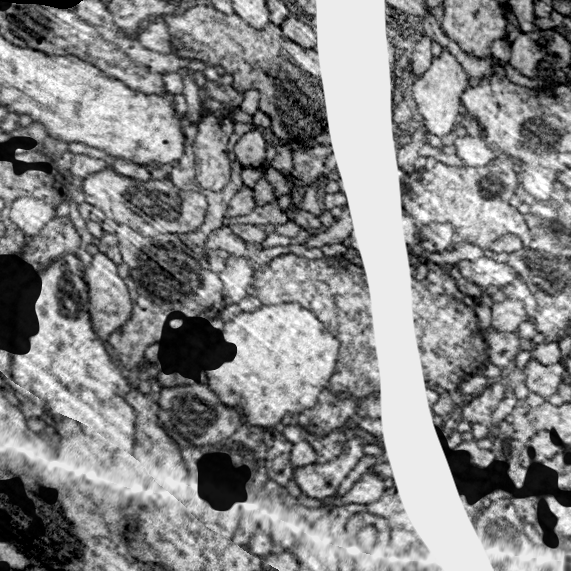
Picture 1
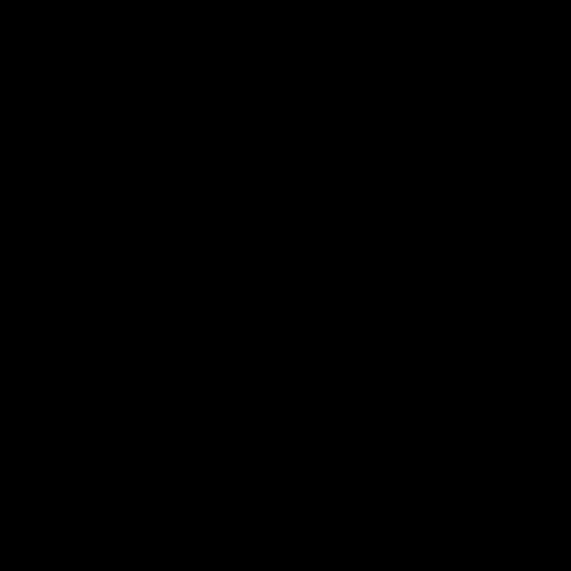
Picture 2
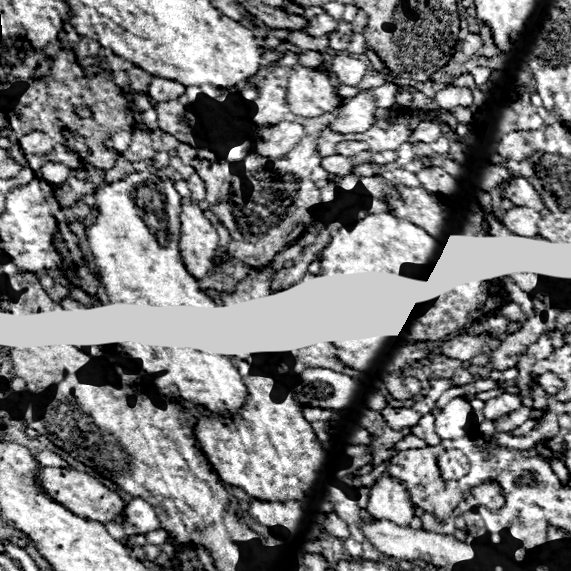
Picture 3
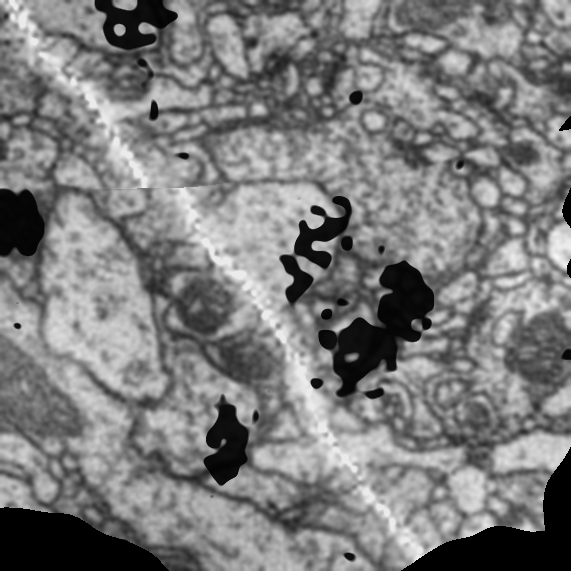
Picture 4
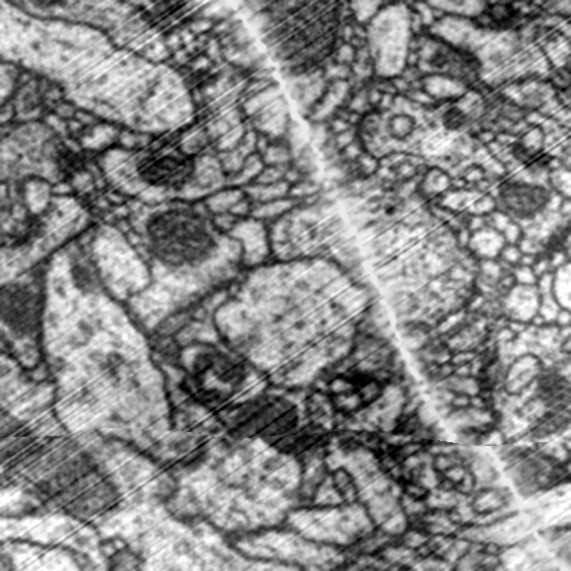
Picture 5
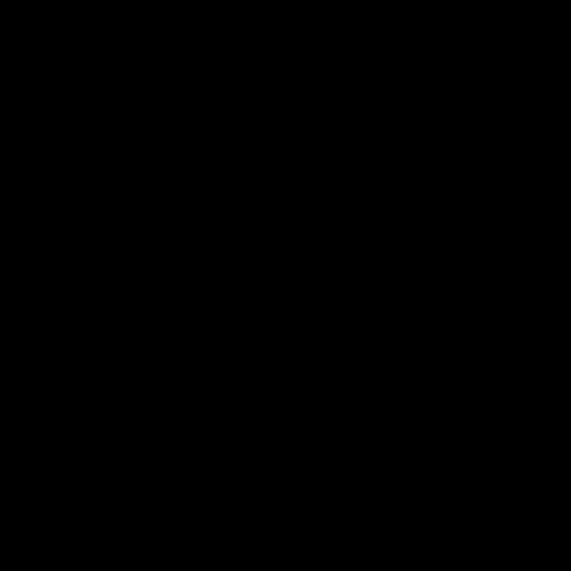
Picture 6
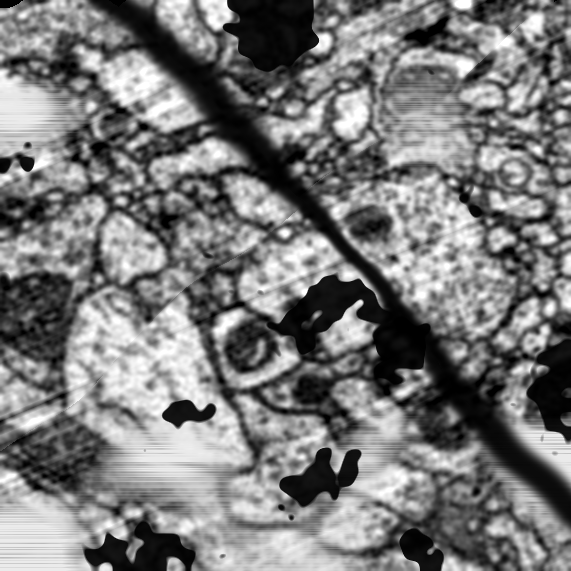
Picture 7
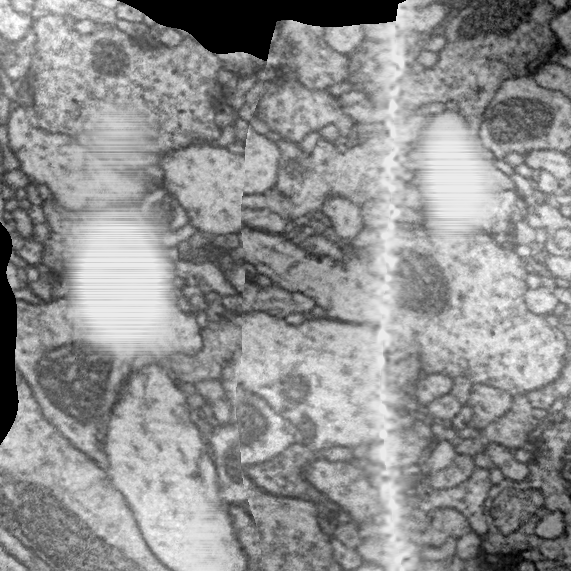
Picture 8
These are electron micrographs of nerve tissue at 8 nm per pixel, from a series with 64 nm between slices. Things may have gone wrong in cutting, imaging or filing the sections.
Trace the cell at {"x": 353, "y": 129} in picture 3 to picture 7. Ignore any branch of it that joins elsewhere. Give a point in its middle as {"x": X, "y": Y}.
{"x": 207, "y": 157}

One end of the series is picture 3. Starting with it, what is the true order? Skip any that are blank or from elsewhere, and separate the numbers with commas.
3, 1, 5, 4, 7, 8

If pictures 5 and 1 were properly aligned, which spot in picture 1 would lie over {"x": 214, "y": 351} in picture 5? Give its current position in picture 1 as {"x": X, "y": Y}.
{"x": 189, "y": 390}

